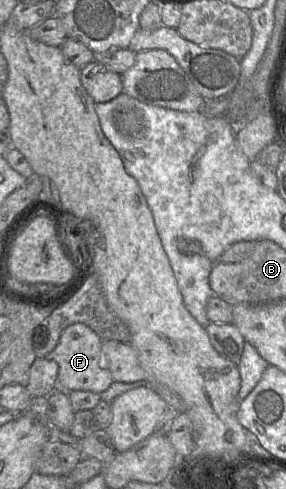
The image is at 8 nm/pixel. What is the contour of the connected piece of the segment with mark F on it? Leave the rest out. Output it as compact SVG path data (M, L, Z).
M73 323L61 333L55 349L45 358L58 364L58 387L66 392L75 390L102 393L114 382L101 350L102 339L87 325Z

